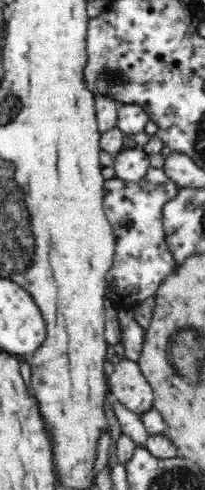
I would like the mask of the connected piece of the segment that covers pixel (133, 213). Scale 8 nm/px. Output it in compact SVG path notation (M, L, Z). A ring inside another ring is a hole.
M151 167L139 182L125 181L115 176L104 182L104 212L116 240L112 266L107 274L106 300L113 304L117 310L131 306L131 302L135 302L135 300L142 301L154 297L159 285L177 268L177 262L166 243L163 208L167 202L175 199L179 189L180 186L167 176L164 169L154 167Z

